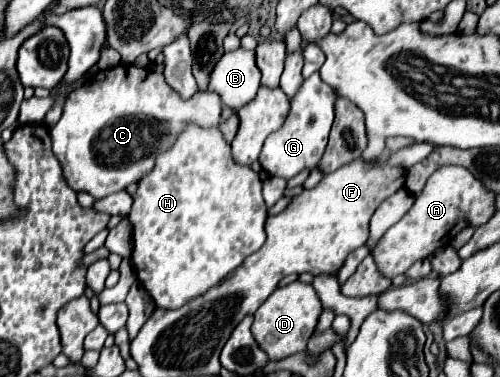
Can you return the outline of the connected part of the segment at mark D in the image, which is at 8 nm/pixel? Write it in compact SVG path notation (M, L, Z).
M291 282L283 288L277 288L265 302L263 306L255 312L253 318L253 338L257 340L259 348L267 352L269 360L283 360L287 356L293 356L297 352L303 352L307 346L307 340L311 338L317 320L323 312L321 300L311 284L303 282Z

